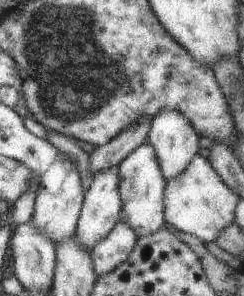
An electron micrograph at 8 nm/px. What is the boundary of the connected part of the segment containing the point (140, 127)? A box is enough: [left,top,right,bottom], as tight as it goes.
[89,118,152,176]

